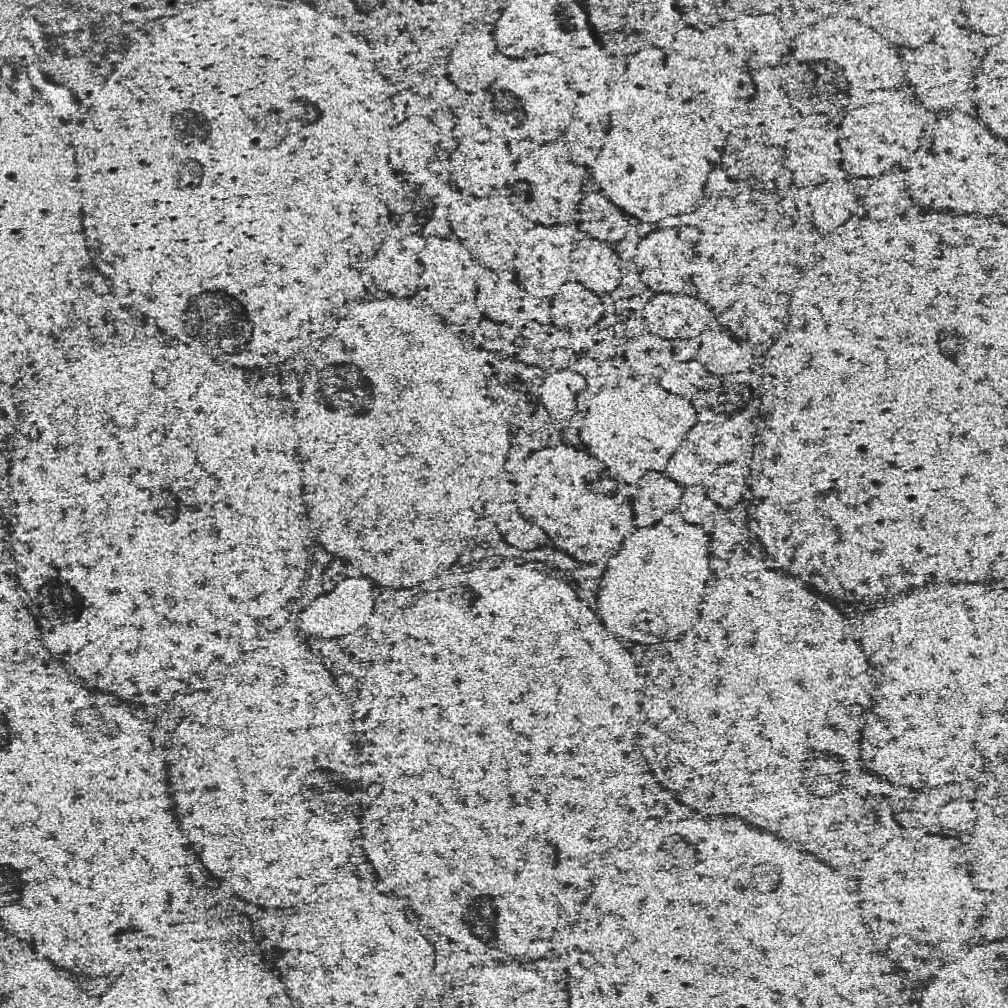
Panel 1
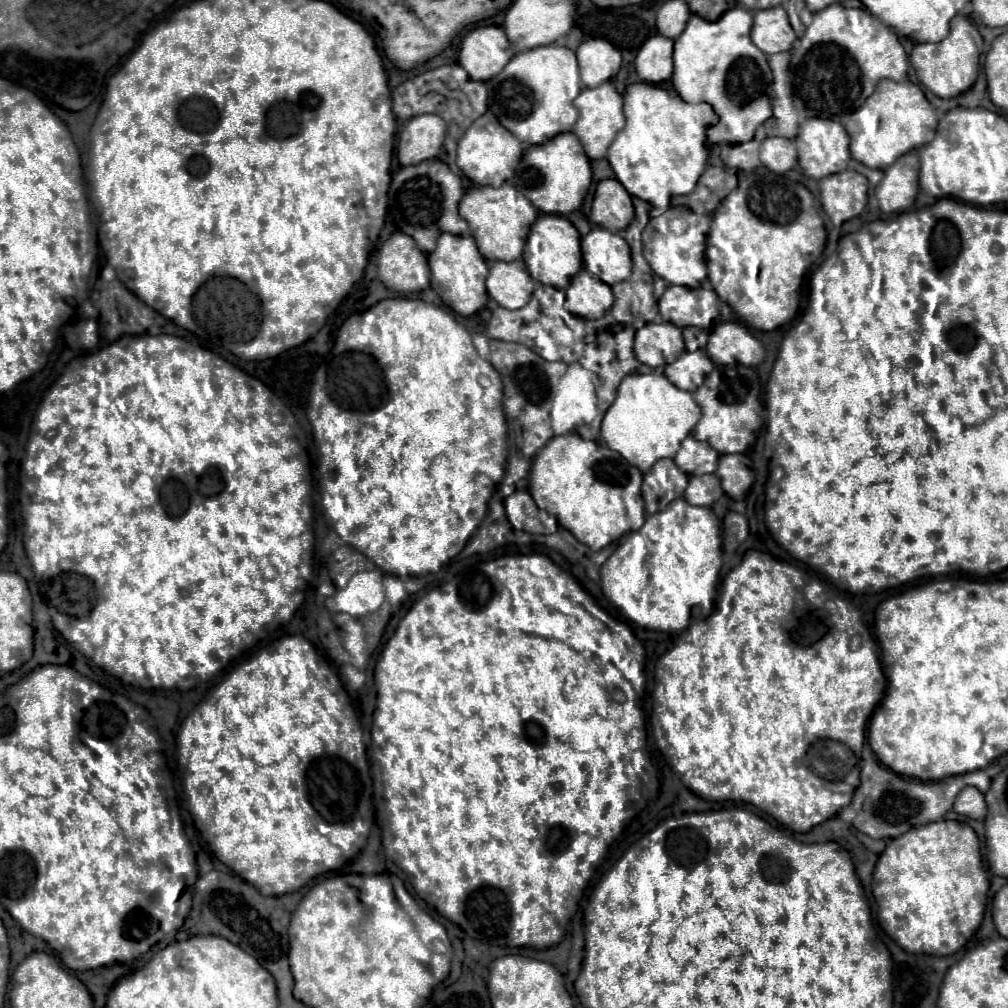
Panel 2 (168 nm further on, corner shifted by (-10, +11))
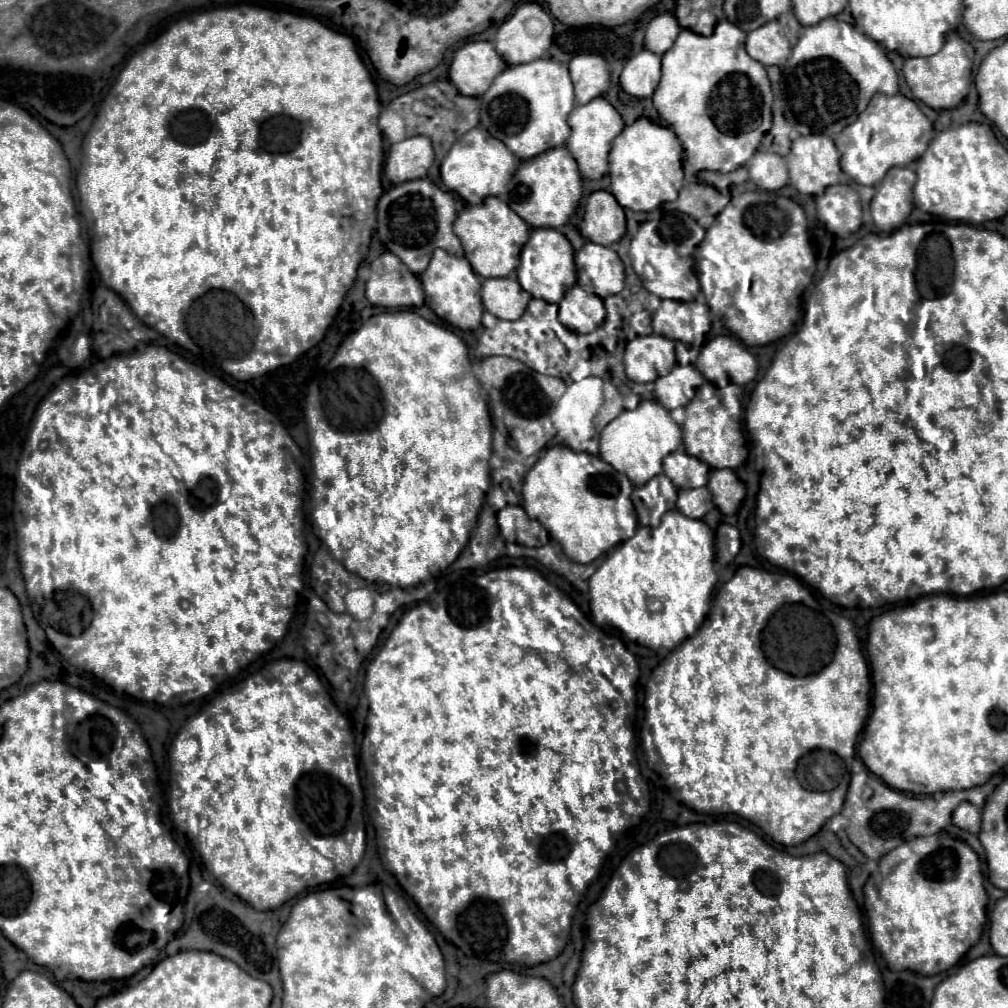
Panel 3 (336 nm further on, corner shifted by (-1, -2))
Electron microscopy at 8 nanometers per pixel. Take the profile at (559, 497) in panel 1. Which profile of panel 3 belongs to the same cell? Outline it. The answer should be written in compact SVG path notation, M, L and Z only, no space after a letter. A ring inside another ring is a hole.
M555 445L555 447L547 447L547 449L541 453L541 457L537 459L537 463L531 467L531 471L527 473L527 477L525 477L525 481L523 481L523 491L521 491L521 493L523 493L523 509L527 511L527 515L529 515L531 519L537 519L537 521L547 529L549 537L551 537L553 541L557 541L557 543L563 547L563 553L565 553L571 561L575 561L575 563L591 563L593 559L597 559L599 555L603 555L605 551L609 551L611 547L615 547L617 543L621 543L621 541L633 537L633 533L636 533L638 522L635 509L633 509L633 505L631 505L631 499L629 499L631 491L633 491L631 481L629 481L625 475L619 475L619 473L617 473L609 463L605 463L601 457L591 455L591 453L577 453L577 451L573 451L573 449L565 447L565 445Z

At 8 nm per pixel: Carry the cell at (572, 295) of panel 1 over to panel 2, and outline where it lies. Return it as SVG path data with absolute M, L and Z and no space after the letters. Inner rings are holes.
M582 270L578 272L578 276L574 276L574 280L570 282L570 288L566 290L564 308L570 314L596 320L596 318L602 318L606 310L610 310L612 302L614 302L614 296L610 286L598 280L596 276L590 276L590 272Z

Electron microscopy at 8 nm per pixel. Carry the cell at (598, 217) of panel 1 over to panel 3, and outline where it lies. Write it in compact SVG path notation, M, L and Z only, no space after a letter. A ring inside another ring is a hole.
M595 191L587 199L581 235L599 245L611 245L625 235L625 213L609 191Z

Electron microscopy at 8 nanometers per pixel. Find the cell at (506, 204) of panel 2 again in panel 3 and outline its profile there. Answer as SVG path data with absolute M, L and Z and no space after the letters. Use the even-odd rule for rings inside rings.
M487 197L481 205L465 207L455 219L453 231L461 239L467 261L477 271L477 275L485 279L511 275L519 265L519 253L529 237L529 225L497 197Z

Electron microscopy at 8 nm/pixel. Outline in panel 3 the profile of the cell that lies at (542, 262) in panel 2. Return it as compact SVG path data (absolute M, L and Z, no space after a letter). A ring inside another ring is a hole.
M533 229L529 241L521 251L521 263L517 267L517 279L521 287L533 297L545 299L547 303L559 303L569 287L577 281L573 263L573 247L557 229Z

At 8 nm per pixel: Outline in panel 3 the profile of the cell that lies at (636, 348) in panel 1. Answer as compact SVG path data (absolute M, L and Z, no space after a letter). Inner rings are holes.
M661 335L635 337L625 347L625 375L635 383L651 383L667 375L675 363L675 343Z

